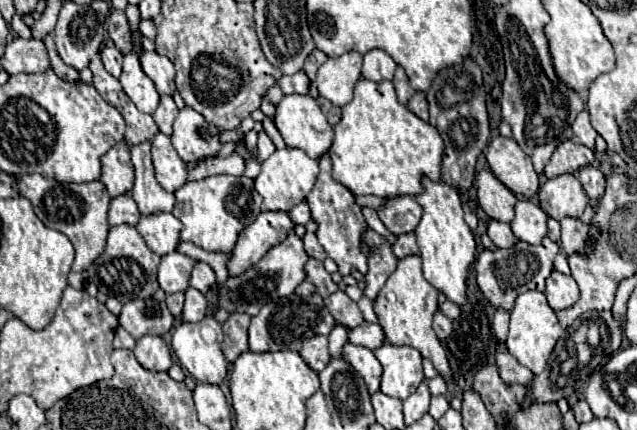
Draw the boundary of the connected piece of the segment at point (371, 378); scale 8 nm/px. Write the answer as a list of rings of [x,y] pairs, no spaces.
[[[347,343],[343,347],[343,361],[347,361],[365,381],[369,395],[379,391],[379,379],[381,379],[381,363],[373,355],[371,349]]]

